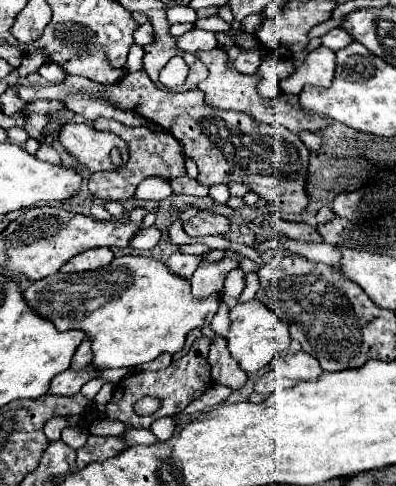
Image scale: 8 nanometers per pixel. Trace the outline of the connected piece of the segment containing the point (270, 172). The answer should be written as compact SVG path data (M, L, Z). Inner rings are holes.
M144 70L126 74L118 84L102 86L82 76L66 76L62 84L50 86L18 86L18 96L22 100L60 100L66 102L66 96L74 90L84 94L100 94L106 100L112 100L124 110L132 110L134 114L154 122L168 134L172 134L184 146L188 158L192 158L198 166L198 182L206 186L242 182L254 194L264 198L270 206L276 206L280 214L300 214L308 208L310 196L306 190L308 176L308 156L310 150L304 142L278 124L262 124L246 116L244 112L210 108L204 102L202 90L192 88L186 92L168 92L158 90Z

